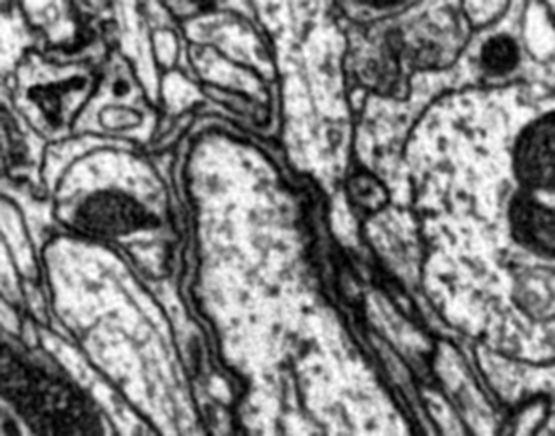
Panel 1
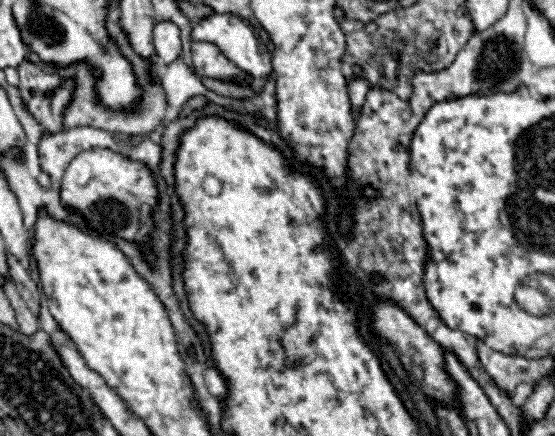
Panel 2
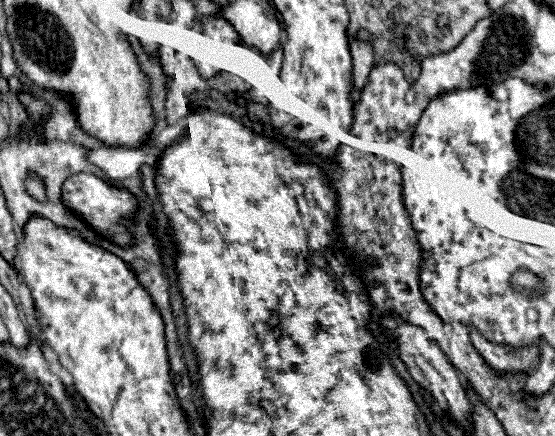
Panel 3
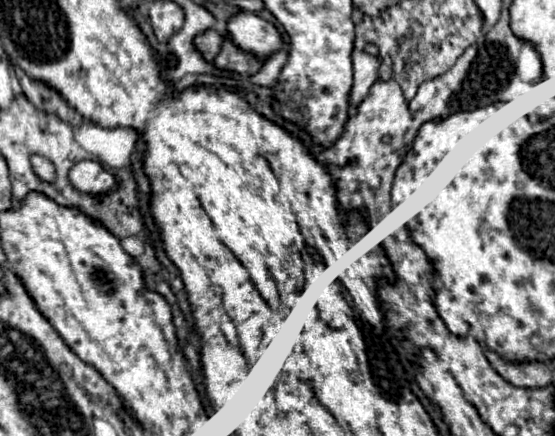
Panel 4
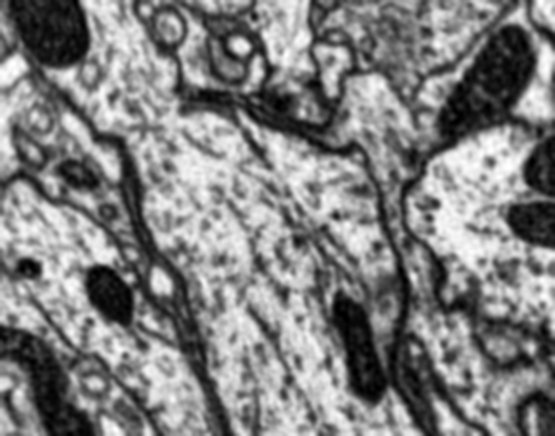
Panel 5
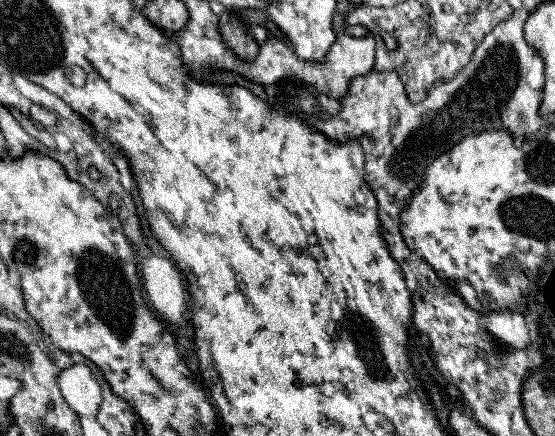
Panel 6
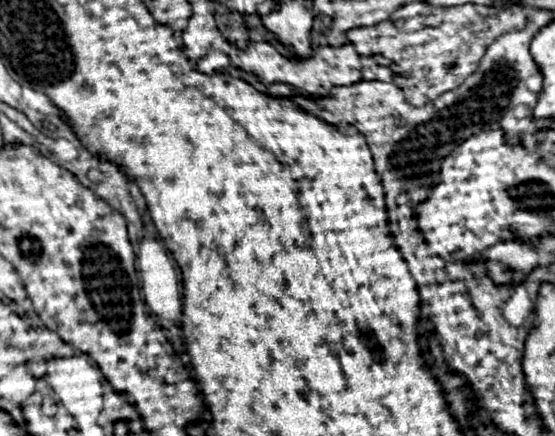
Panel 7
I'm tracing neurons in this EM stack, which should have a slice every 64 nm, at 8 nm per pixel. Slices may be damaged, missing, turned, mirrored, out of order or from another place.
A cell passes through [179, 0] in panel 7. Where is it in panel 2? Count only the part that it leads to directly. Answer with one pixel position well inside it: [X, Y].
[167, 37]

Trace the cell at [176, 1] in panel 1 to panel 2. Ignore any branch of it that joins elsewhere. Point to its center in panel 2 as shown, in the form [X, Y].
[193, 12]

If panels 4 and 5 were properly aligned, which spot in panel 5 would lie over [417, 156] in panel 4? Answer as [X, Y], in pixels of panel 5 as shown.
[426, 165]

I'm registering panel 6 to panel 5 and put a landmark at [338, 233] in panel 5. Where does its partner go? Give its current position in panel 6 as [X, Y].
[340, 244]

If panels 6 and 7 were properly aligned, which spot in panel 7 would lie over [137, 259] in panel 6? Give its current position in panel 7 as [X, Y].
[139, 256]

